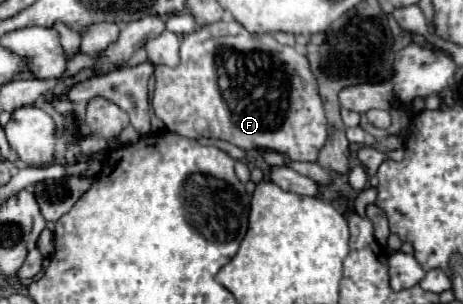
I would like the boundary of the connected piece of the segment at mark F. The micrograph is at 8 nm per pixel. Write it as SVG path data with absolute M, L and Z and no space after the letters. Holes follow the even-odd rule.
M217 21L217 23L211 23L211 25L205 25L205 27L201 27L199 31L195 31L195 33L189 33L189 35L185 35L185 39L183 39L183 43L181 43L181 63L177 65L177 67L165 67L165 65L157 65L155 67L155 93L153 93L153 101L151 101L151 105L153 105L153 109L155 109L155 115L165 123L165 127L169 129L169 131L173 131L173 133L179 133L179 135L185 135L185 137L193 137L193 139L201 139L201 137L205 137L205 139L225 139L225 141L229 141L229 143L233 143L233 145L237 145L237 147L241 147L241 149L245 149L245 151L249 151L249 149L261 149L261 151L277 151L277 153L283 153L283 155L287 155L291 161L317 161L317 153L319 153L319 149L325 145L325 141L327 141L327 121L325 121L325 113L323 113L323 103L321 103L321 97L319 97L319 91L317 91L317 79L313 79L313 73L309 71L309 61L307 61L307 57L305 55L301 55L301 53L297 53L297 49L295 47L289 47L289 45L281 45L281 43L277 43L275 39L273 39L273 35L255 35L255 33L247 33L237 21L231 21L231 23L225 23L225 21ZM263 53L269 53L271 57L273 57L273 63L271 65L263 65ZM219 69L233 69L233 71L243 71L245 73L245 91L241 91L243 89L243 83L241 83L241 79L239 79L239 75L235 73L235 75L231 75L231 87L229 87L229 91L237 91L237 99L225 99L223 95L223 91L227 91L227 87L225 89L221 89L219 87Z

